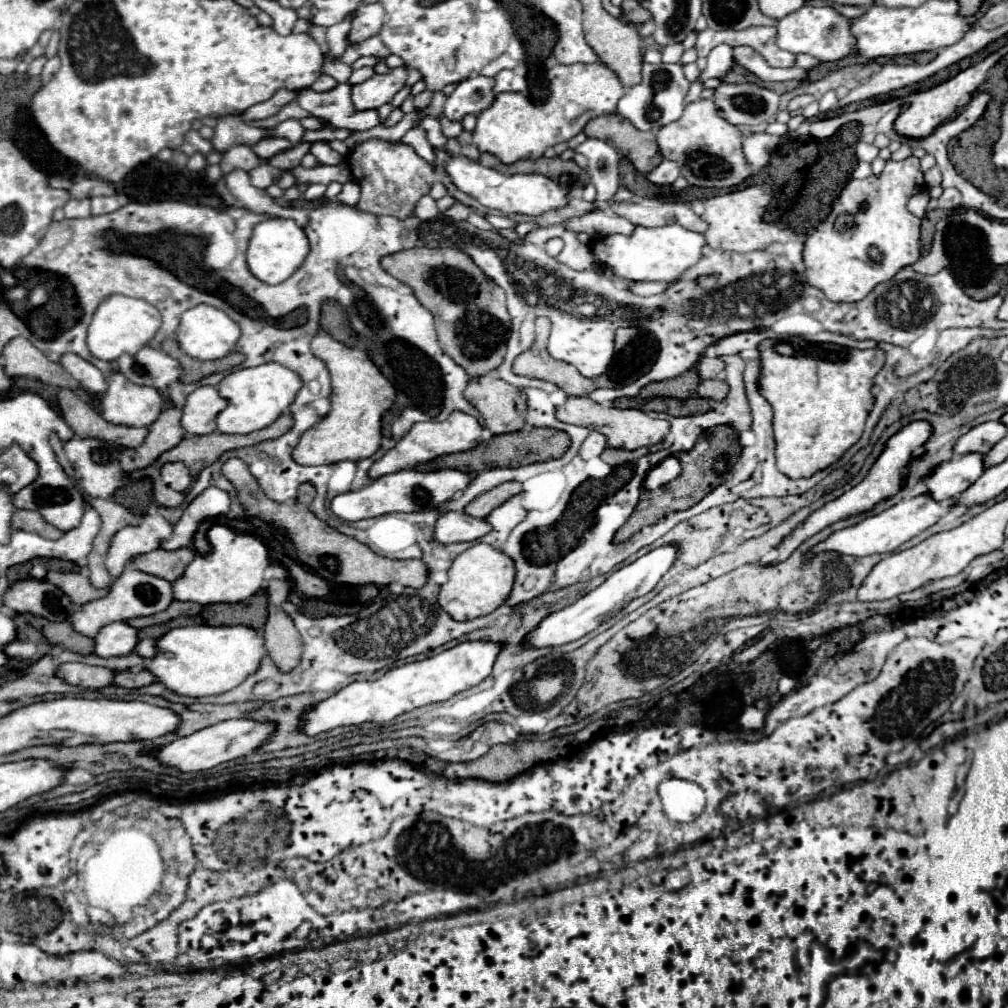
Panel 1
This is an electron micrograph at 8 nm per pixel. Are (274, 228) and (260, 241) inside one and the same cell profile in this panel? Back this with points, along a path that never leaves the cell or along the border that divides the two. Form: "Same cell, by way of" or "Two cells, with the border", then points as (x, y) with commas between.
Same cell, by way of (267, 234)

